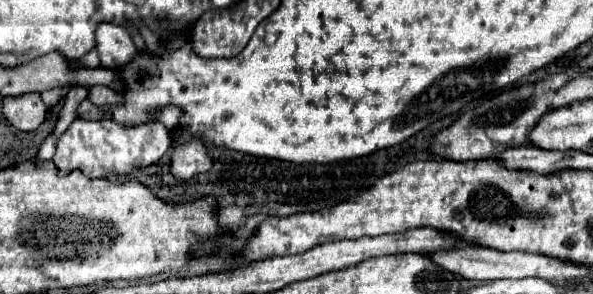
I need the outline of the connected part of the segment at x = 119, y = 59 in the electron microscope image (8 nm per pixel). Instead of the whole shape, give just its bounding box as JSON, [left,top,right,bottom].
[97,25,137,69]

